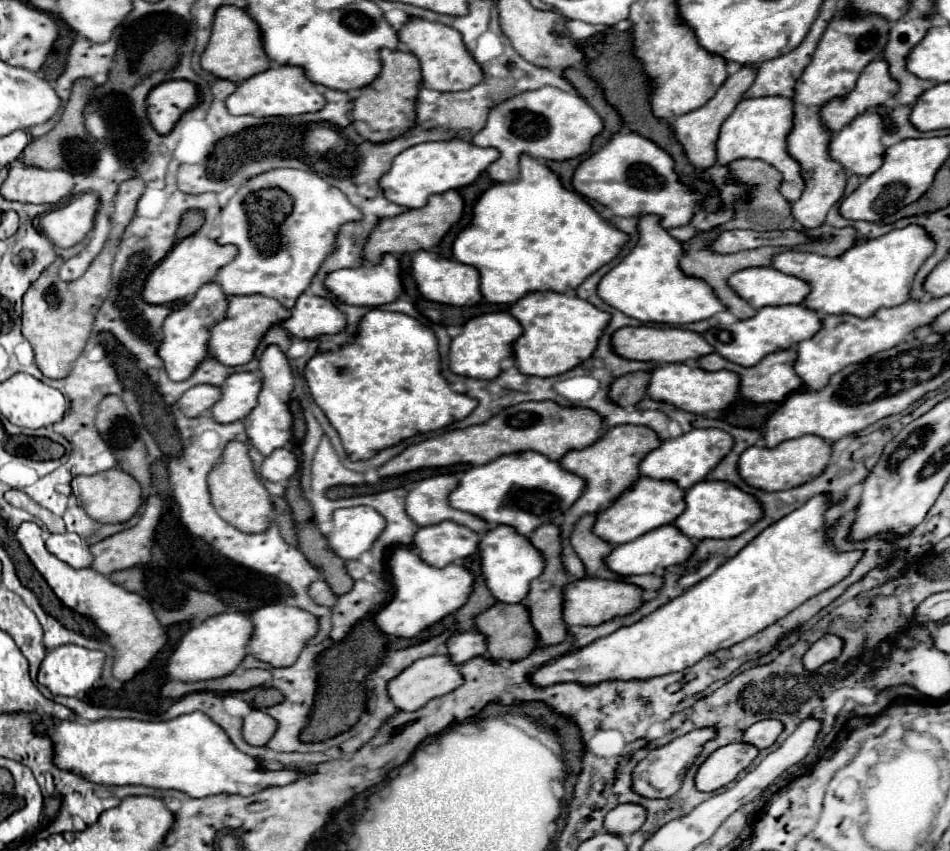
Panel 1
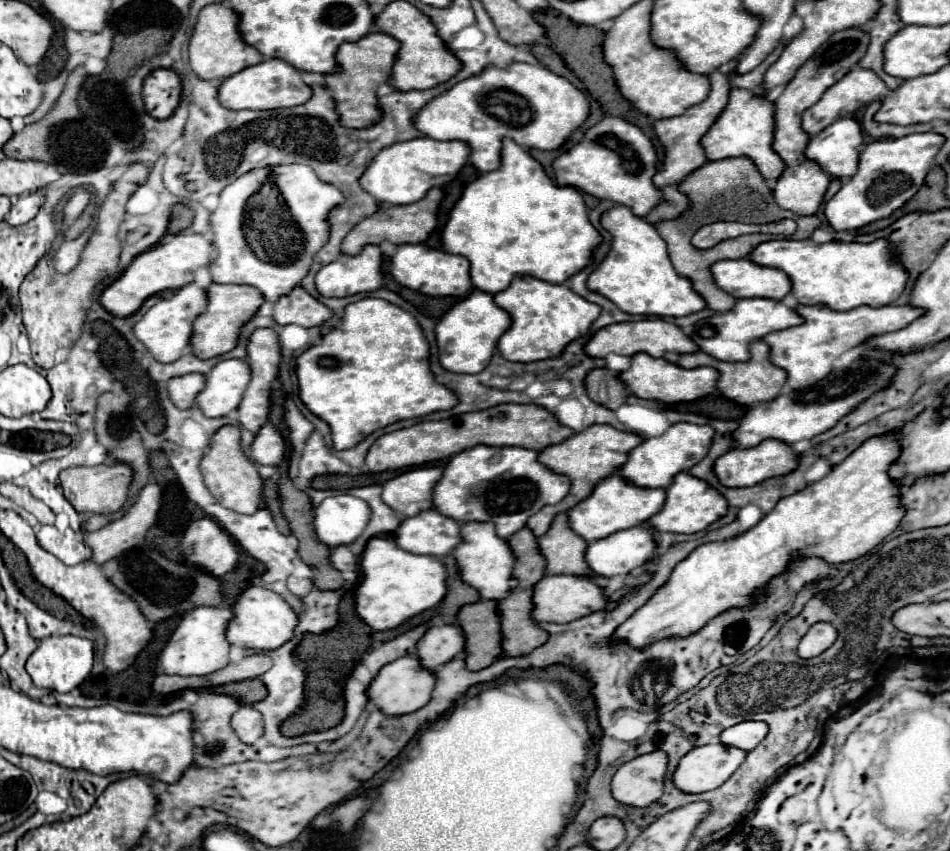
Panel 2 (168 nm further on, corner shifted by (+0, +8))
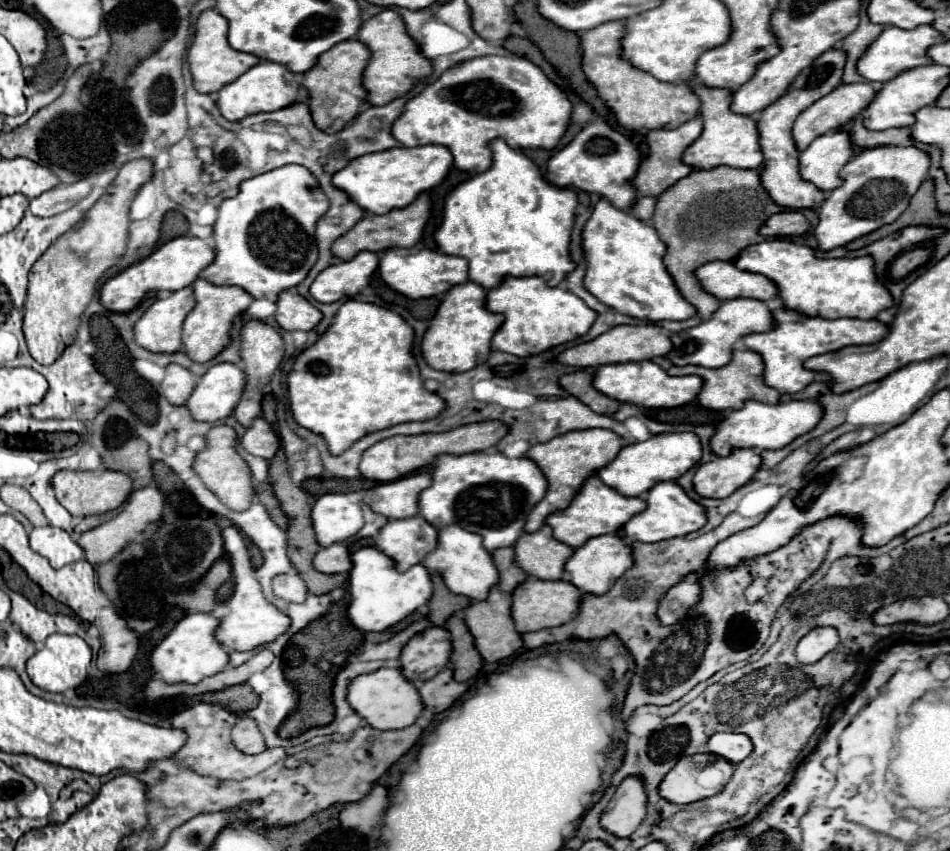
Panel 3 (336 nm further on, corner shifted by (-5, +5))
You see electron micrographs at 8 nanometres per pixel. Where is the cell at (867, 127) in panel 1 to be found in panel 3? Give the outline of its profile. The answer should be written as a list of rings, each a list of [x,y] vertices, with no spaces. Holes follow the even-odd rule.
[[[828,131],[816,137],[806,151],[800,153],[800,175],[822,191],[832,191],[842,185],[838,171],[850,161],[852,143],[844,131]]]

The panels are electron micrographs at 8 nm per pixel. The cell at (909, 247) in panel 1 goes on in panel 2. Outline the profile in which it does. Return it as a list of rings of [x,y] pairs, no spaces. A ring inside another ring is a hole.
[[[771,240],[759,244],[753,254],[749,256],[755,264],[769,266],[769,268],[781,268],[793,282],[793,296],[799,304],[811,306],[811,304],[825,304],[831,310],[851,310],[857,306],[887,306],[893,304],[899,294],[903,292],[907,284],[907,272],[887,256],[887,244],[883,240],[873,240],[869,244],[859,242],[829,242],[829,244],[817,244],[813,240]]]

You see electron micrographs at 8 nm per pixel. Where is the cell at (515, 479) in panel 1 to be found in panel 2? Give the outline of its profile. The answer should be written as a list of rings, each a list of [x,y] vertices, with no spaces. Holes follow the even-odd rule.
[[[475,446],[459,452],[447,462],[441,480],[433,488],[433,506],[441,514],[463,524],[473,520],[493,522],[497,534],[501,538],[509,538],[527,524],[531,514],[565,498],[569,488],[569,478],[541,464],[535,450],[515,446]]]

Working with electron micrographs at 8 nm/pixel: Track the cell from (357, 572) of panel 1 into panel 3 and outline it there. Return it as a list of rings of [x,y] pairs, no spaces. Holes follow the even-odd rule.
[[[342,543],[320,547],[314,555],[314,569],[320,573],[348,573],[352,569],[350,551]]]

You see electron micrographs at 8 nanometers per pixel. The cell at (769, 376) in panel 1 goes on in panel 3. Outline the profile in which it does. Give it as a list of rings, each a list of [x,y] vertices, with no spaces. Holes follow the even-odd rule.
[[[750,349],[734,351],[732,361],[720,369],[706,369],[706,367],[696,367],[696,365],[668,369],[668,375],[698,375],[698,377],[702,377],[702,389],[700,389],[696,401],[704,409],[710,409],[710,411],[734,411],[734,409],[740,409],[746,399],[756,399],[762,403],[778,403],[780,393],[764,383],[762,373],[764,373],[762,357]]]

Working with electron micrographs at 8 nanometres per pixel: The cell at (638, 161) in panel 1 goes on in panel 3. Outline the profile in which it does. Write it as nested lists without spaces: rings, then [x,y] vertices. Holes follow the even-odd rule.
[[[596,119],[588,123],[564,149],[560,149],[548,159],[546,179],[558,187],[598,193],[606,197],[614,207],[628,211],[636,199],[636,191],[628,183],[628,179],[636,175],[638,165],[640,165],[638,149],[624,135],[614,131],[604,119]]]

